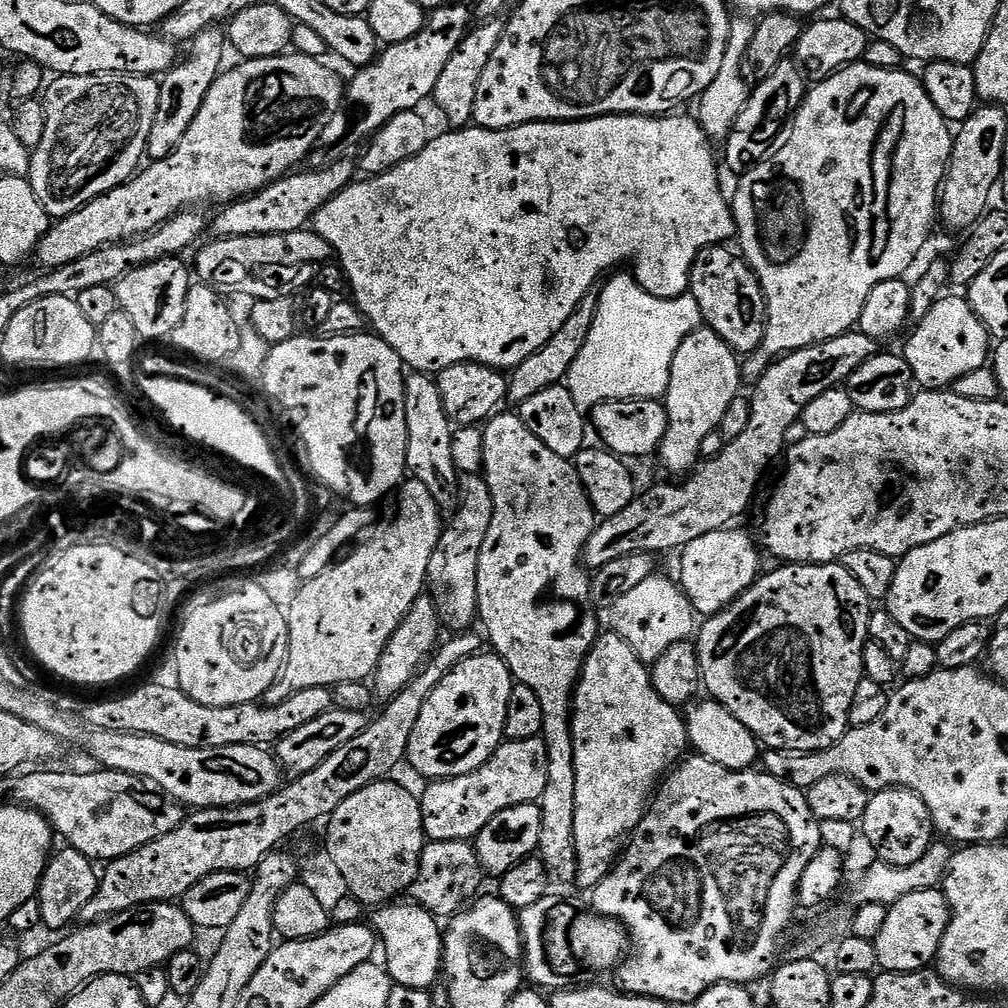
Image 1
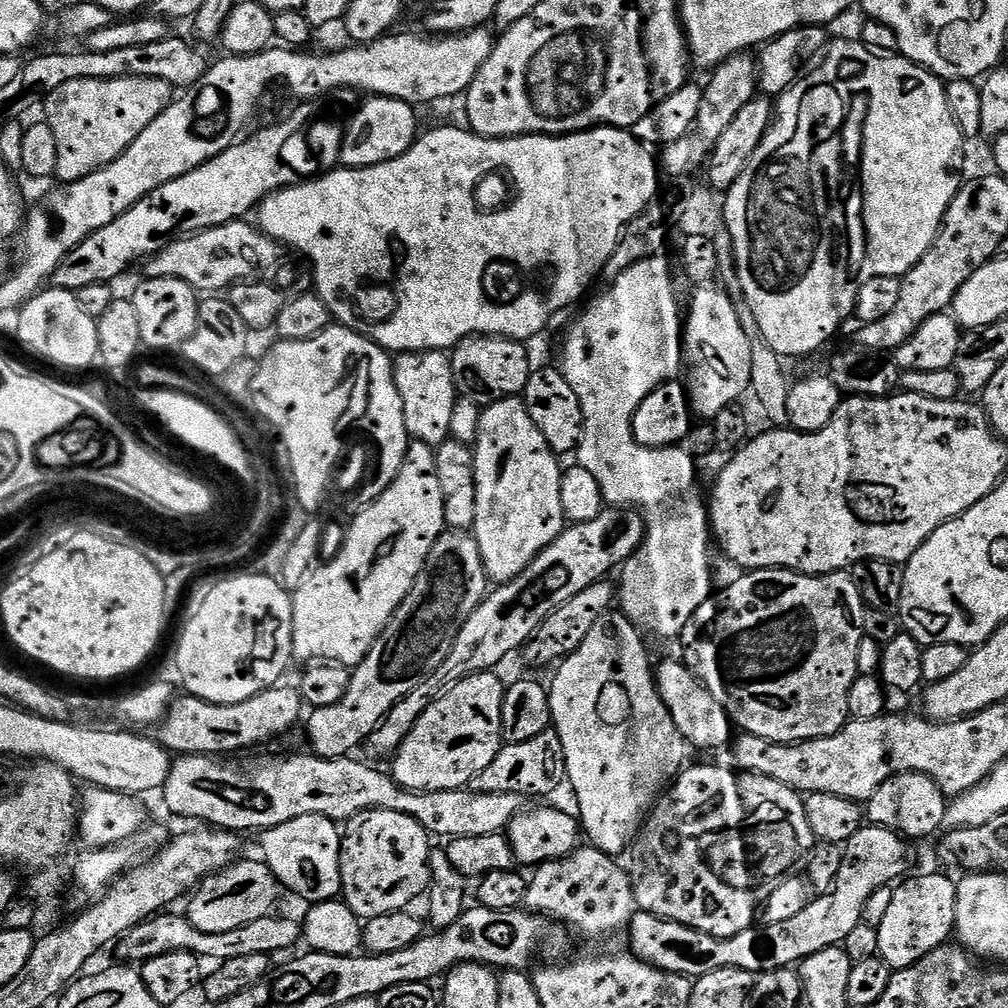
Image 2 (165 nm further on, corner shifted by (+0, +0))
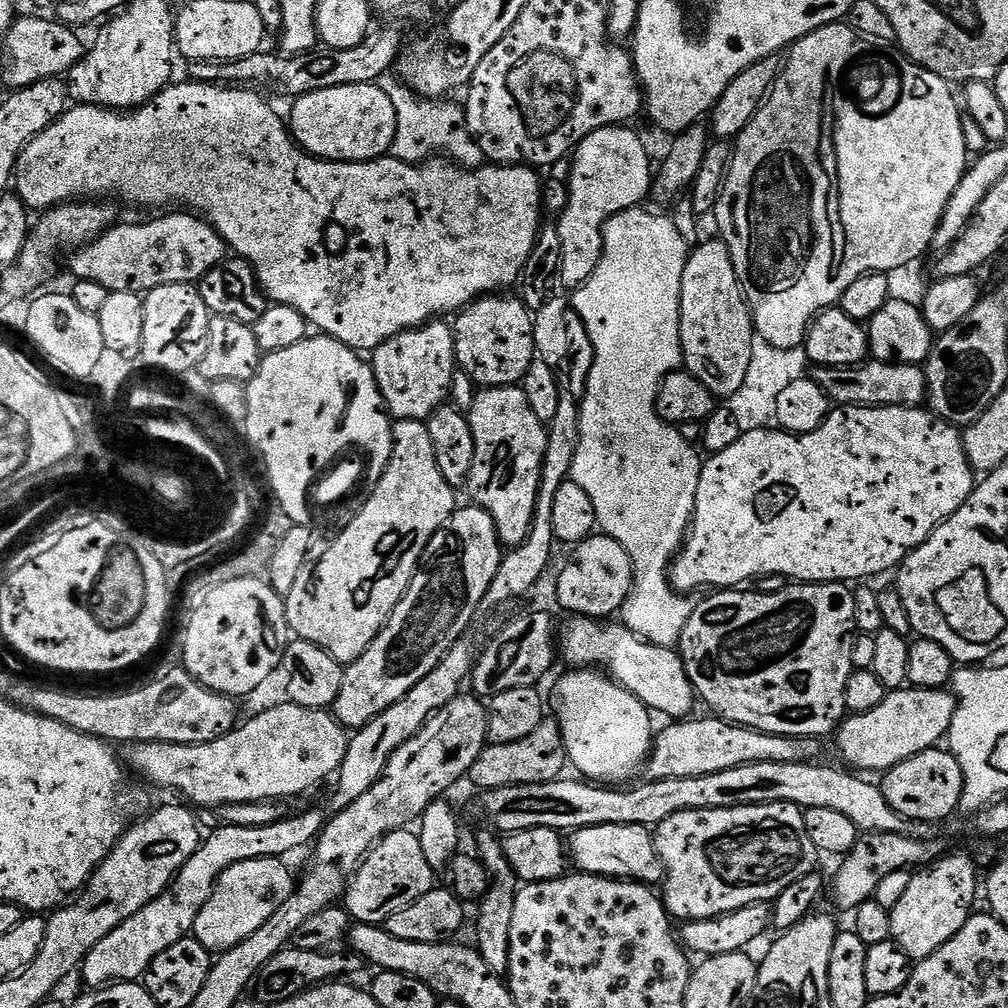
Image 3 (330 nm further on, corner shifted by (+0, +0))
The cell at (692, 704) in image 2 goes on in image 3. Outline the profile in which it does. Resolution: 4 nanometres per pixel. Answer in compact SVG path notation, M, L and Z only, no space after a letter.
M579 615L569 620L569 624L562 628L562 660L568 666L573 669L599 666L617 684L637 696L653 713L672 716L668 718L673 721L693 715L692 707L698 704L698 697L686 674L684 659L680 657L679 651L647 644L620 622L612 624Z

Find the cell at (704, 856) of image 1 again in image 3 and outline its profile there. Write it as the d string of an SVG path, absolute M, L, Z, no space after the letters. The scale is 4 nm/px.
M755 804L754 806L738 806L737 808L723 808L722 810L686 810L666 818L666 822L655 825L654 839L656 849L660 855L660 861L664 867L664 878L662 881L662 899L664 907L667 908L669 917L680 922L690 920L709 920L715 916L724 916L728 912L738 910L742 906L750 906L754 902L772 902L776 897L786 890L798 878L810 874L816 867L818 853L814 842L810 842L810 834L806 834L806 822L804 813L796 804Z

